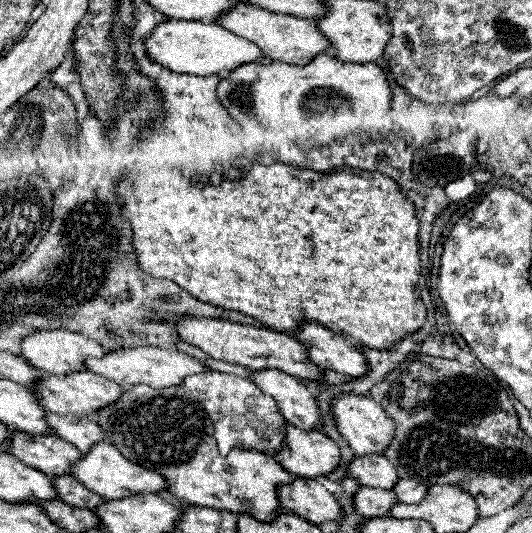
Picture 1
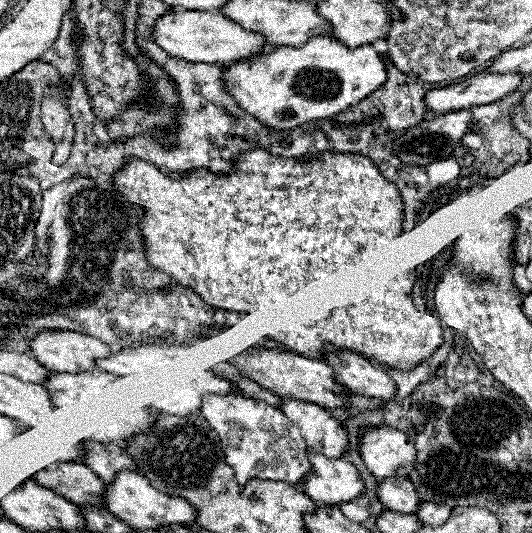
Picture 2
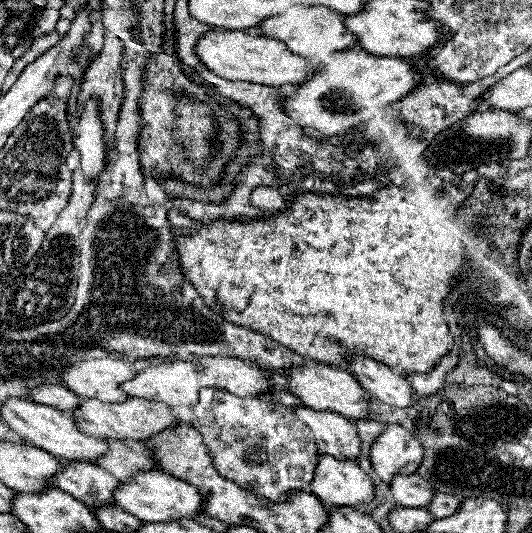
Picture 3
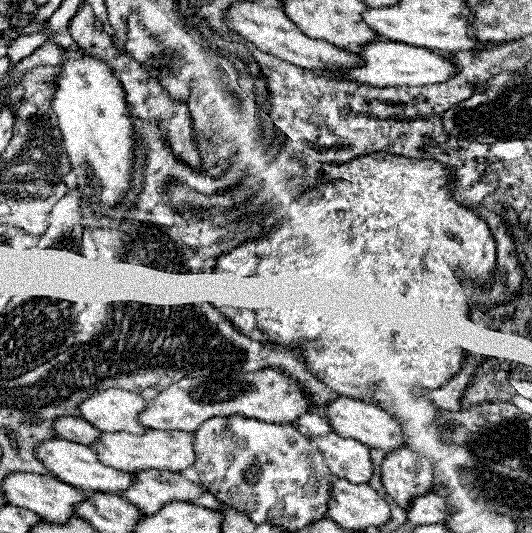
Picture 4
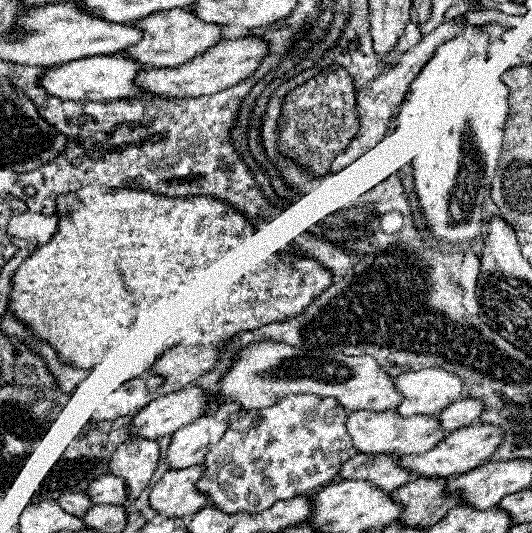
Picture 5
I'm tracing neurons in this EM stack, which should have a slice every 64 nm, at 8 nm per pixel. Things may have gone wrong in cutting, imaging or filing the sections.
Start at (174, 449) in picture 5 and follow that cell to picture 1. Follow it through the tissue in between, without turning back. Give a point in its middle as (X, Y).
(297, 406)

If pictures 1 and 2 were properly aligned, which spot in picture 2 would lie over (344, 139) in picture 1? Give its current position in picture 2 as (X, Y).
(318, 123)

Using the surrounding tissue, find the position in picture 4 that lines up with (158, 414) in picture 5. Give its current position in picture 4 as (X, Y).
(390, 431)

